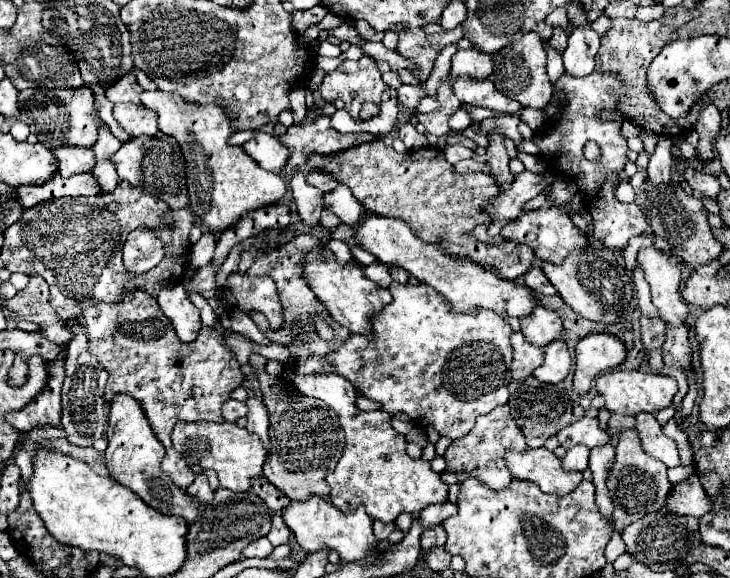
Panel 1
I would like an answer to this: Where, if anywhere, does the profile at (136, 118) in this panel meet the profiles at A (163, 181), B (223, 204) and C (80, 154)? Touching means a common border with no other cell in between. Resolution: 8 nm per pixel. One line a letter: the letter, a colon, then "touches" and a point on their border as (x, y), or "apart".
A: touches (146, 135)
B: touches (155, 113)
C: apart

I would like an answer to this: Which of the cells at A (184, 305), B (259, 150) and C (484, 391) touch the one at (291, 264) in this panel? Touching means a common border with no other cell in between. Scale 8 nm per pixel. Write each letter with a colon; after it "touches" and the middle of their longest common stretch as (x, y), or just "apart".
A: apart
B: apart
C: touches (333, 351)

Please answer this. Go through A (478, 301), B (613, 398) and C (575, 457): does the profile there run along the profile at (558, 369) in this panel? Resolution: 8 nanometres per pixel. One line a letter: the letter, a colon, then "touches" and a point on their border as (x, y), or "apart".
A: apart
B: apart
C: apart

